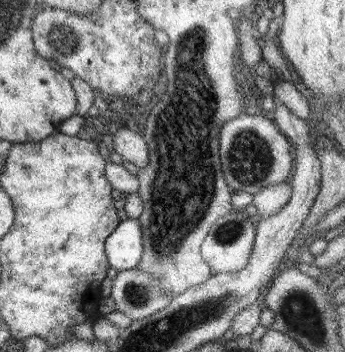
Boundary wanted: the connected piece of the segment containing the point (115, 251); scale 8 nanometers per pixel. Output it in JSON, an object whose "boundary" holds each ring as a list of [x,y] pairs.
{"boundary":[[[137,219],[119,221],[105,240],[108,267],[116,272],[135,269],[142,253],[141,225]]]}

